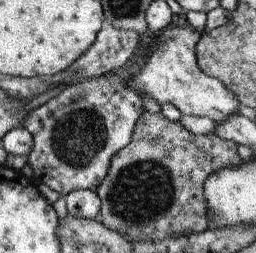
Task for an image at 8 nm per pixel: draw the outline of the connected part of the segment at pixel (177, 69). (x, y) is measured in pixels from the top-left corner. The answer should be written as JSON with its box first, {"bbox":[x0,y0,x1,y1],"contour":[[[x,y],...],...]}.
{"bbox":[111,26,238,122],"contour":[[[175,26],[171,30],[161,32],[157,37],[155,50],[145,57],[143,64],[133,76],[125,72],[125,68],[111,72],[112,75],[119,75],[125,79],[125,86],[129,86],[137,95],[145,94],[159,105],[169,103],[173,105],[181,115],[196,115],[206,117],[213,122],[223,122],[229,116],[238,114],[238,106],[235,94],[221,84],[214,77],[203,74],[195,62],[195,44],[200,34],[187,28],[187,26]]]}

